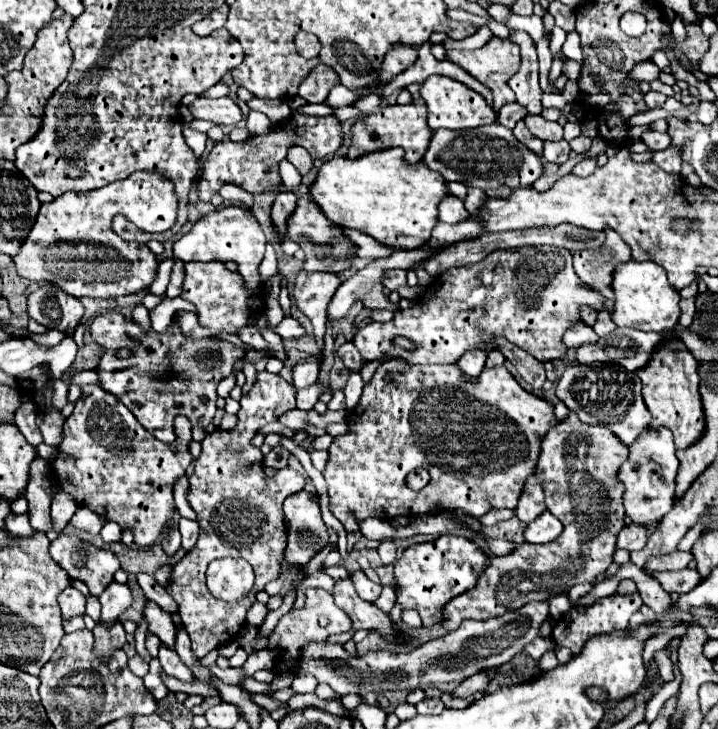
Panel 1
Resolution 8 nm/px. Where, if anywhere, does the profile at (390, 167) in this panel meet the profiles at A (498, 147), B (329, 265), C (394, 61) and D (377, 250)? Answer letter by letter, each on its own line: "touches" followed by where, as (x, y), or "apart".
A: touches (434, 170)
B: touches (323, 213)
C: apart
D: touches (369, 236)

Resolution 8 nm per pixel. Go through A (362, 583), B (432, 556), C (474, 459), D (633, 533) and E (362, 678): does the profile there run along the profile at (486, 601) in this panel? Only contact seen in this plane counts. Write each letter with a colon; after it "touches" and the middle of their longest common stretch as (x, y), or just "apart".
A: apart
B: touches (465, 590)
C: touches (539, 447)
D: touches (618, 533)
E: touches (489, 618)

